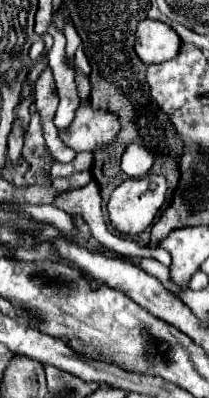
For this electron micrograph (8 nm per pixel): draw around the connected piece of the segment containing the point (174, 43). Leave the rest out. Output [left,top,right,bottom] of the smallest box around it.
[134,19,182,65]

